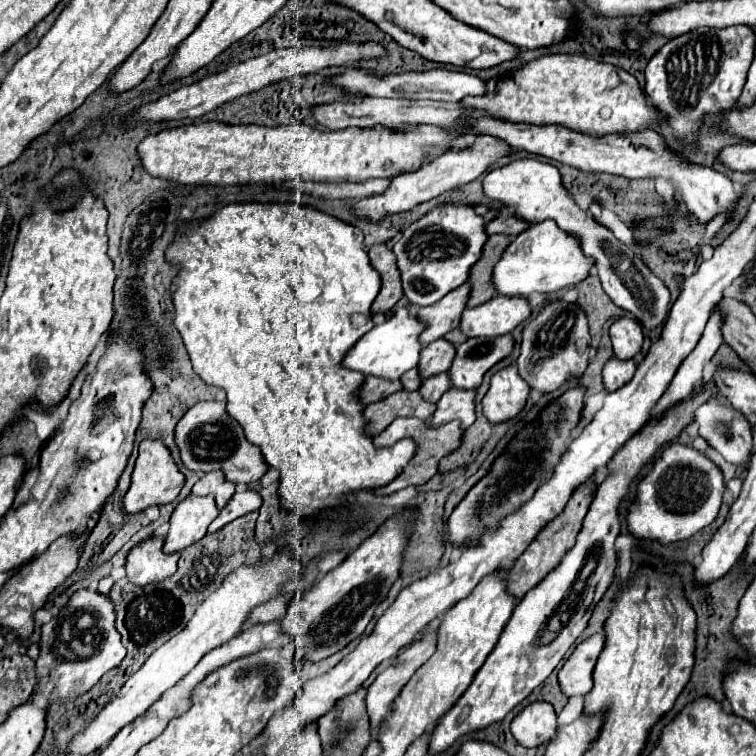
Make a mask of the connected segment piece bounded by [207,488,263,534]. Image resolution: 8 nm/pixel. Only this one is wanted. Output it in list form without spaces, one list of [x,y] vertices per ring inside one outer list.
[[[247,488],[237,490],[237,492],[233,494],[233,498],[227,502],[227,506],[219,512],[219,516],[209,524],[209,530],[207,530],[207,532],[213,534],[213,532],[217,532],[219,528],[223,528],[225,524],[229,524],[229,522],[233,522],[233,520],[237,520],[237,518],[253,512],[253,510],[259,510],[261,502],[263,502],[263,500],[261,500],[259,492],[247,490]]]

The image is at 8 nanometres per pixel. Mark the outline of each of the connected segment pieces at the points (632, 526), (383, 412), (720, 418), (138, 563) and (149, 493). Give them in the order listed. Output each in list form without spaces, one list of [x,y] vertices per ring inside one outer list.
[[[681,444],[667,446],[653,470],[639,482],[639,504],[627,518],[629,530],[637,538],[655,538],[663,544],[685,540],[713,522],[725,490],[723,474],[707,456]]]
[[[399,390],[375,404],[369,404],[363,408],[363,416],[367,420],[367,434],[375,436],[383,432],[395,418],[421,418],[427,420],[435,412],[435,404],[425,402],[419,392],[405,392]]]
[[[717,394],[695,412],[699,424],[699,436],[707,440],[727,462],[737,466],[749,466],[753,452],[753,438],[749,422],[741,412],[717,402]]]
[[[149,538],[135,546],[127,556],[127,578],[135,586],[147,586],[153,582],[161,582],[175,574],[179,554],[163,554],[163,540]]]
[[[143,440],[139,444],[139,456],[135,462],[135,470],[131,476],[131,488],[123,498],[123,510],[127,514],[143,512],[149,506],[161,506],[173,502],[185,484],[185,476],[179,472],[175,460],[161,440]]]

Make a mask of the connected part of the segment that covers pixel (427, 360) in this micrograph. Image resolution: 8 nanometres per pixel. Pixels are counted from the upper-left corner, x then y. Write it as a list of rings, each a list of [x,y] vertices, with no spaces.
[[[443,338],[427,344],[421,350],[421,360],[419,360],[419,366],[417,366],[419,374],[423,378],[427,378],[427,376],[447,372],[451,362],[453,362],[453,356],[455,356],[455,346],[449,344],[447,340],[443,340]]]

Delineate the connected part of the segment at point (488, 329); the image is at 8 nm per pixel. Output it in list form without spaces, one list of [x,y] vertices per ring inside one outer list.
[[[495,296],[489,302],[467,308],[461,316],[461,332],[467,338],[473,336],[503,336],[509,334],[531,314],[527,298],[519,296]]]

